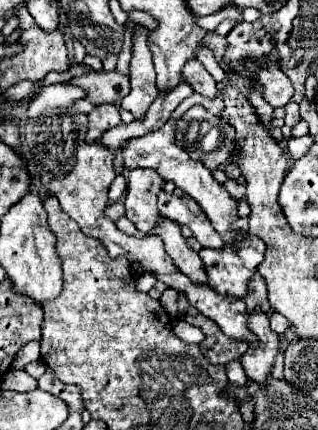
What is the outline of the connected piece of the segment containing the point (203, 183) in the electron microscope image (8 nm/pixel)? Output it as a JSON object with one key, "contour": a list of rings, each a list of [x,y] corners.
{"contour":[[[194,93],[189,98],[186,98],[181,102],[181,104],[176,108],[176,110],[171,115],[171,120],[159,128],[159,130],[153,130],[151,134],[145,134],[141,138],[131,138],[123,150],[123,160],[125,160],[125,168],[133,170],[133,168],[151,168],[155,172],[161,174],[163,180],[171,180],[175,182],[177,188],[181,188],[187,196],[191,196],[209,216],[209,220],[213,222],[215,230],[223,236],[223,240],[227,244],[233,244],[237,238],[235,238],[235,230],[231,230],[231,224],[235,220],[239,220],[237,216],[237,200],[233,200],[227,190],[223,188],[223,184],[217,184],[211,176],[211,170],[207,170],[201,162],[195,162],[189,158],[189,154],[181,148],[175,146],[175,122],[180,118],[189,108],[195,104],[202,105],[212,114],[218,116],[223,108],[223,101],[221,98],[210,99],[204,96],[201,96],[199,93]]]}

